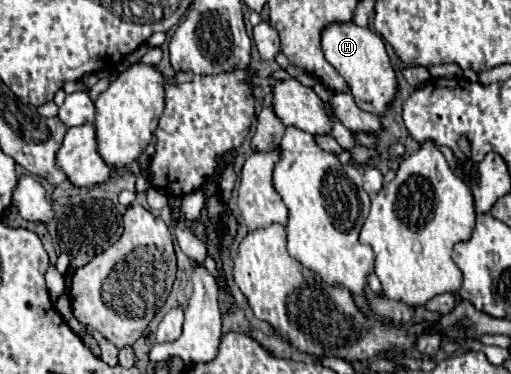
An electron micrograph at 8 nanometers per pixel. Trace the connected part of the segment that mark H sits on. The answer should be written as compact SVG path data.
M354 22L330 24L322 32L322 50L324 50L326 60L348 82L350 94L354 96L356 104L370 114L384 116L398 92L398 80L396 80L396 72L390 64L390 58L386 54L382 38L374 30L360 28Z

